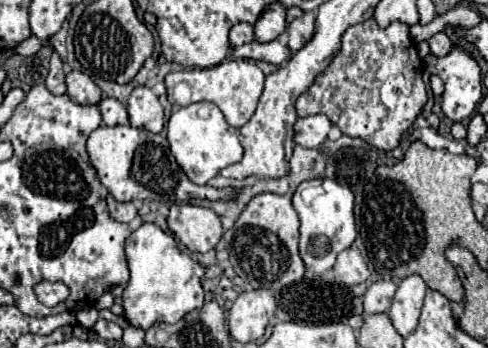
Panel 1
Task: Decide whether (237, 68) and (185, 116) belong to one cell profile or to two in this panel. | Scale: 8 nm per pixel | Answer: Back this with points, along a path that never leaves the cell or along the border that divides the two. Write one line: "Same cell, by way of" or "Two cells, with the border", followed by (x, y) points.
Two cells, with the border (176, 107), (188, 106), (189, 104), (199, 102), (215, 103), (224, 114), (228, 125), (239, 130)

